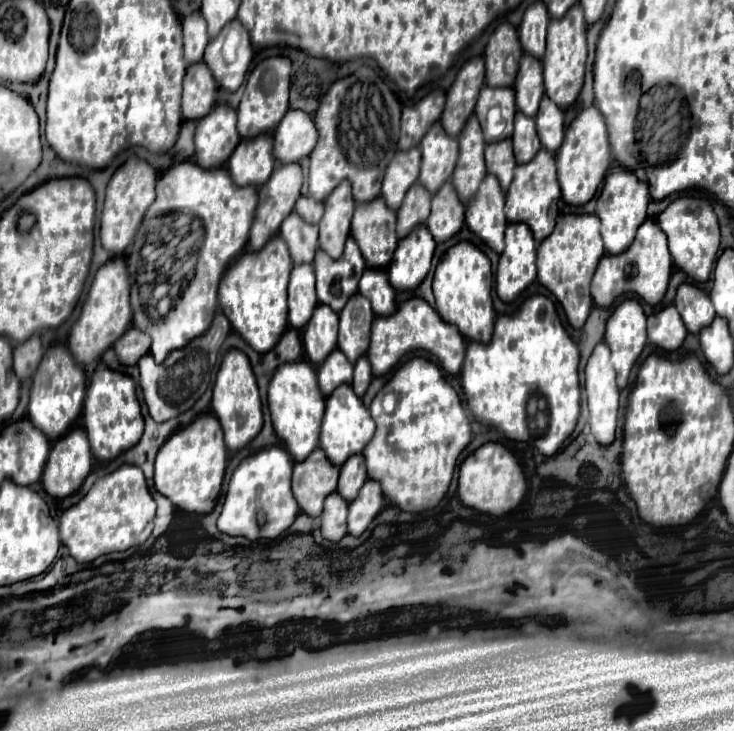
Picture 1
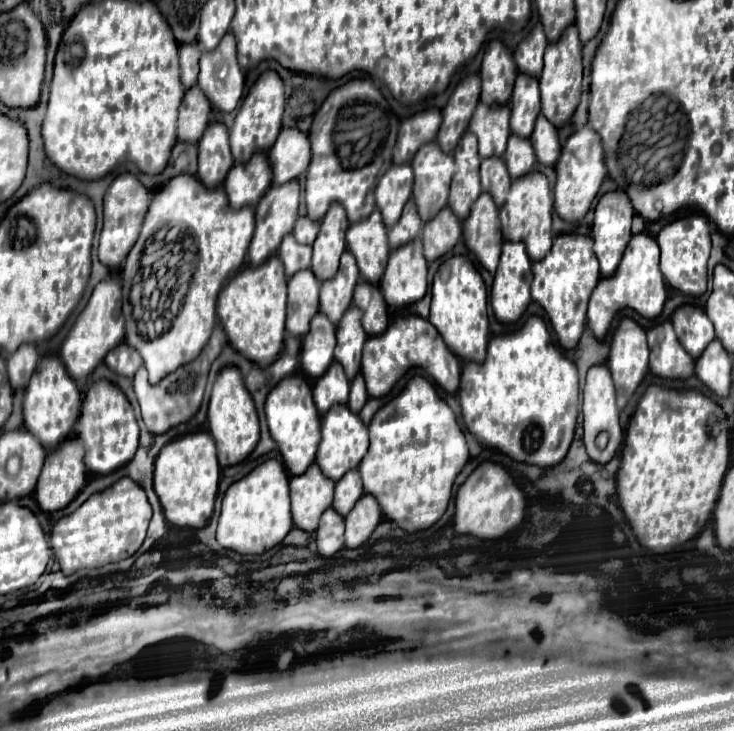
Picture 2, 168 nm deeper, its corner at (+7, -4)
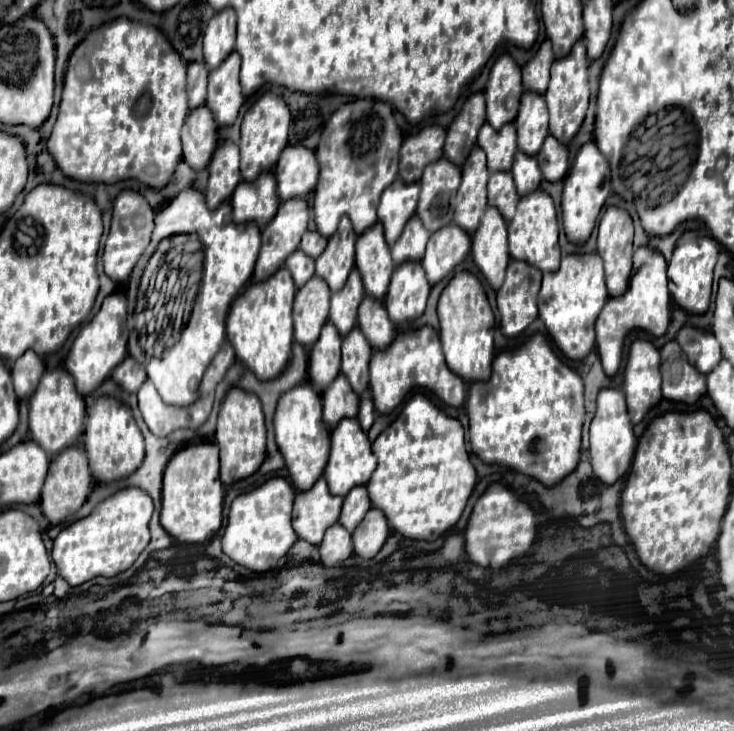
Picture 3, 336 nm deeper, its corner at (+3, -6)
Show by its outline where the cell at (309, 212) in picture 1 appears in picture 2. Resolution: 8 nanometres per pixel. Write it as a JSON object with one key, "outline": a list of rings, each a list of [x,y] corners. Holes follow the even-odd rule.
{"outline":[[[297,217],[295,227],[293,227],[293,237],[299,243],[307,243],[311,245],[317,237],[317,229],[319,229],[319,221],[313,221],[309,217]]]}

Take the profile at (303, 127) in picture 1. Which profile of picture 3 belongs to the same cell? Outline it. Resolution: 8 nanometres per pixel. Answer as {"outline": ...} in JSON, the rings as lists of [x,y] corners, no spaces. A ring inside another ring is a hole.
{"outline":[[[287,147],[275,167],[277,195],[281,201],[305,197],[317,187],[319,167],[315,153],[307,147]]]}

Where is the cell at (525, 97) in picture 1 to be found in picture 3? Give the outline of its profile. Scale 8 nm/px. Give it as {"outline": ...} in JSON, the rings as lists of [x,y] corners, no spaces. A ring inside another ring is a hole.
{"outline":[[[523,93],[519,115],[515,119],[517,127],[517,143],[519,149],[527,155],[537,155],[545,137],[549,135],[547,127],[547,103],[543,95]]]}

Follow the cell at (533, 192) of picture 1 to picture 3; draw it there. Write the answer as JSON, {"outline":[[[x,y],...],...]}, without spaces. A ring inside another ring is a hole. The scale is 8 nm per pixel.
{"outline":[[[535,191],[525,195],[519,205],[515,217],[509,221],[509,253],[517,261],[525,261],[535,265],[541,271],[557,271],[561,263],[561,249],[559,249],[559,225],[557,225],[557,211],[553,199],[545,191]]]}

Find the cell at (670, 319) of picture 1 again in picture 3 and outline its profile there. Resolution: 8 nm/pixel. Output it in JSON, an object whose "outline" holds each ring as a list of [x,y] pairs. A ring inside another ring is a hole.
{"outline":[[[671,341],[661,349],[661,375],[663,397],[669,401],[695,405],[699,397],[707,393],[705,377],[689,365],[677,341]]]}

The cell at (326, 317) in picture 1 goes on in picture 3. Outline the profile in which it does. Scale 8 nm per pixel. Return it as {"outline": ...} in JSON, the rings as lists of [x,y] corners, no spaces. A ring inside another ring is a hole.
{"outline":[[[331,323],[321,329],[321,339],[311,347],[309,379],[317,391],[323,391],[341,373],[341,335]]]}

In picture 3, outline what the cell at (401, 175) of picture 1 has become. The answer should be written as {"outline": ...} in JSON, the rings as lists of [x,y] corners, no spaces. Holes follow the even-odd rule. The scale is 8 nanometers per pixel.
{"outline":[[[395,179],[391,187],[387,187],[379,201],[379,223],[385,229],[385,241],[389,247],[399,239],[405,223],[415,215],[419,199],[419,183],[401,183],[401,179]]]}

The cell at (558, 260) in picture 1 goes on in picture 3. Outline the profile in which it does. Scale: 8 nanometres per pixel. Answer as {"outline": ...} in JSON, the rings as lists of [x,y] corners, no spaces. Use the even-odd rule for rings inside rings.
{"outline":[[[597,253],[565,255],[559,271],[543,275],[543,285],[537,299],[539,317],[567,359],[583,361],[595,349],[595,321],[607,299],[609,293],[605,287],[603,261]]]}

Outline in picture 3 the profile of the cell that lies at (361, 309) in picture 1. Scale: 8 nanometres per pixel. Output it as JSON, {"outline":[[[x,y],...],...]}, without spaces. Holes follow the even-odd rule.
{"outline":[[[355,327],[347,337],[343,337],[343,363],[341,373],[353,383],[353,391],[361,395],[369,387],[369,359],[373,349],[367,339],[361,335],[361,329]]]}

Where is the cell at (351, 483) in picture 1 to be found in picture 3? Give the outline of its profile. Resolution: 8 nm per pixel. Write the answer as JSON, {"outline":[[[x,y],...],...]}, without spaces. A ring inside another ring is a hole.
{"outline":[[[353,487],[353,491],[349,491],[349,495],[343,501],[343,509],[341,509],[341,517],[339,523],[353,533],[355,527],[363,521],[365,513],[371,509],[371,501],[367,495],[365,487]]]}

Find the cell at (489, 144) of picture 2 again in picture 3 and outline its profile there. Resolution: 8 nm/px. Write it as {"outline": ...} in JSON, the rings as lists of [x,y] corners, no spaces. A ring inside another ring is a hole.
{"outline":[[[485,123],[479,131],[477,145],[487,153],[487,167],[491,173],[511,171],[513,157],[517,153],[515,125],[507,123],[501,131],[495,131],[489,123]]]}

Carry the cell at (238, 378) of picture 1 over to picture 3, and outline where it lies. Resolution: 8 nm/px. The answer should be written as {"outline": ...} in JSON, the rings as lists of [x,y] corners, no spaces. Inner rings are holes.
{"outline":[[[233,387],[219,411],[217,419],[217,433],[215,433],[217,445],[219,445],[219,455],[221,455],[221,481],[225,485],[231,485],[239,479],[245,479],[253,475],[261,463],[265,461],[265,421],[263,421],[263,411],[261,411],[261,401],[257,395],[243,391],[239,387]]]}

